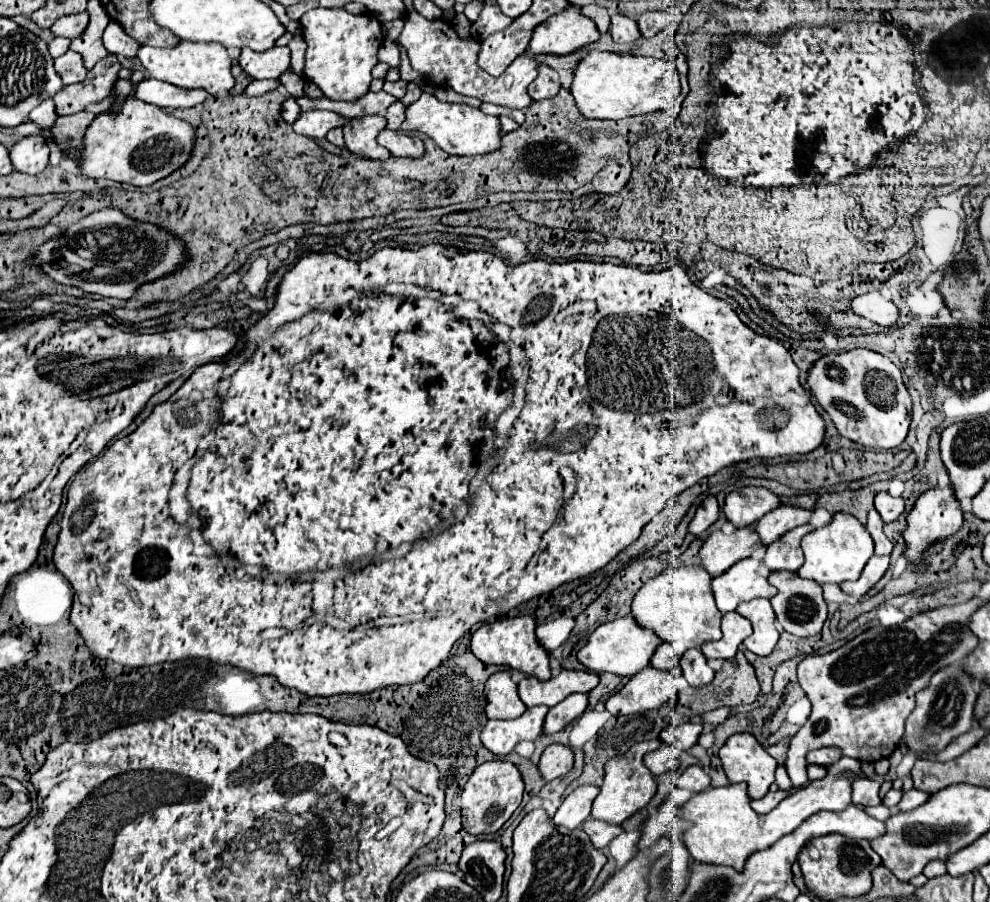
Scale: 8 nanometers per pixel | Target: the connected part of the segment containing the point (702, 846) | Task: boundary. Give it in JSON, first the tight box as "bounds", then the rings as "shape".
{"bounds":[673,757,861,871],"shape":[[[841,757],[837,763],[831,763],[825,767],[827,769],[827,775],[823,779],[817,779],[817,781],[811,781],[807,783],[803,789],[797,789],[793,795],[785,797],[771,813],[767,815],[759,815],[751,809],[751,801],[749,801],[749,795],[747,795],[747,789],[745,785],[737,783],[737,785],[725,785],[725,787],[709,787],[701,793],[695,793],[691,795],[691,799],[673,811],[673,817],[679,817],[679,819],[685,819],[691,823],[691,827],[685,829],[685,833],[681,835],[681,841],[685,843],[685,847],[689,849],[689,863],[709,863],[709,865],[727,865],[727,867],[733,867],[735,871],[743,871],[743,865],[745,865],[745,859],[749,857],[749,853],[755,853],[766,849],[773,845],[777,839],[781,839],[783,835],[791,833],[793,829],[797,829],[805,819],[809,819],[811,815],[819,813],[819,811],[843,811],[845,807],[851,805],[851,775],[859,775],[861,773],[861,763],[857,759],[849,759],[849,757]]]}

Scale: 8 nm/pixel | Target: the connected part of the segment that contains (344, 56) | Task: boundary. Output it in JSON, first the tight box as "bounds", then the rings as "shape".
{"bounds":[301,9,383,101],"shape":[[[311,9],[301,17],[303,39],[307,41],[307,55],[305,55],[305,79],[313,81],[321,91],[323,97],[331,101],[357,101],[365,93],[369,93],[369,85],[373,81],[371,69],[377,65],[377,49],[383,43],[383,31],[377,17],[371,13],[351,15],[345,9]]]}

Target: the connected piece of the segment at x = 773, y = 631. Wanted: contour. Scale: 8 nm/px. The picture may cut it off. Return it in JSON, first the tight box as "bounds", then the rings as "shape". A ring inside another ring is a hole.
{"bounds":[737,599,779,657],"shape":[[[753,599],[753,601],[741,603],[737,607],[737,613],[749,619],[753,625],[753,633],[743,641],[743,645],[755,655],[761,655],[761,657],[769,655],[775,649],[779,639],[775,613],[769,599]]]}

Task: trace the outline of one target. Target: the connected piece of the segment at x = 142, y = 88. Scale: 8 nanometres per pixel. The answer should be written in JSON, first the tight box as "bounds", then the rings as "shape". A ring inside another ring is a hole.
{"bounds":[135,77,209,109],"shape":[[[145,77],[141,83],[135,85],[135,99],[143,103],[151,103],[157,107],[171,107],[171,109],[185,109],[201,105],[209,95],[203,89],[181,89],[157,81],[153,77]]]}

